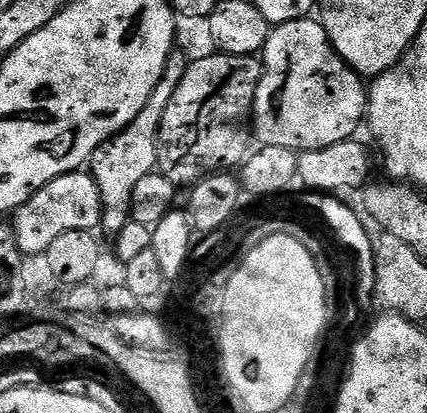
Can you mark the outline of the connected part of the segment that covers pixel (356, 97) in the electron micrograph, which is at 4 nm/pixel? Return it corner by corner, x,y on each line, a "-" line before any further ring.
319,19
291,20
269,31
254,109
254,132
261,145
307,150
351,140
367,107
365,81
334,50

